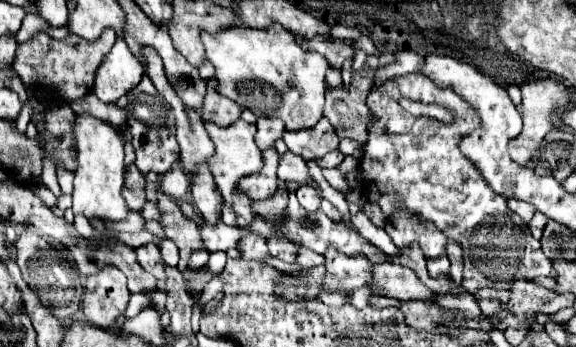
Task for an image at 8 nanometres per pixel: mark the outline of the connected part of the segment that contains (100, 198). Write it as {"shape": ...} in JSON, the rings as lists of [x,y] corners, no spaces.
{"shape":[[[90,115],[76,117],[76,153],[78,153],[78,167],[74,179],[74,193],[72,193],[72,211],[82,213],[84,217],[92,219],[98,217],[102,221],[124,221],[128,215],[126,201],[122,197],[126,167],[124,167],[124,141],[118,137],[112,125],[94,119]]]}

